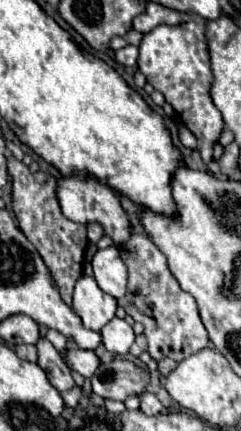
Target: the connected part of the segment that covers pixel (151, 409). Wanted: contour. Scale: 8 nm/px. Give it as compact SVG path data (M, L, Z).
M143 393L141 395L141 407L139 407L145 415L157 415L161 413L163 405L159 403L159 399L153 395L153 393Z

